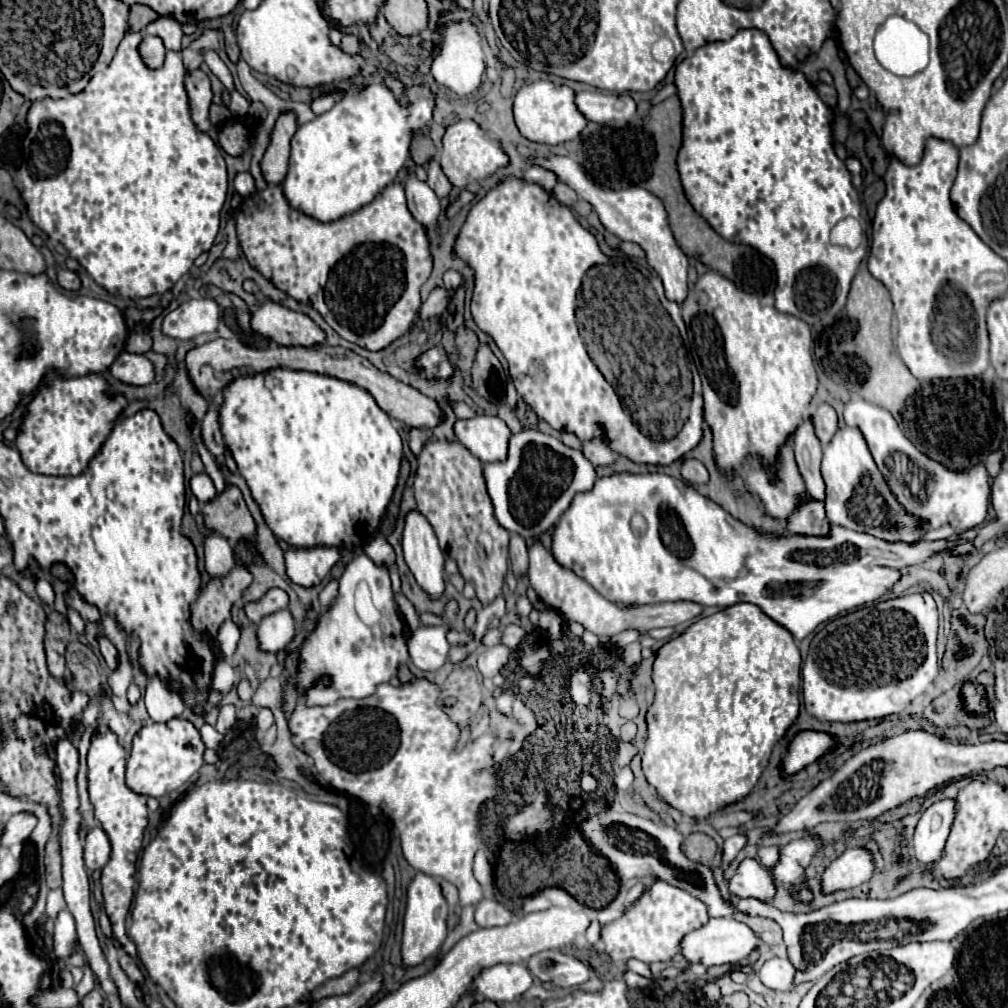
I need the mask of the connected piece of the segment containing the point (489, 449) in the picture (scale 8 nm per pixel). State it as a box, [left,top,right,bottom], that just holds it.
[454,415,512,463]

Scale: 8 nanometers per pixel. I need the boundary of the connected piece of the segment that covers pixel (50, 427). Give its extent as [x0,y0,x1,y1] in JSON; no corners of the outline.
[16,373,126,475]

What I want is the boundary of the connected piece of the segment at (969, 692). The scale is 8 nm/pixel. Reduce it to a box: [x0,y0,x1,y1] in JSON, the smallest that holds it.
[962,685,988,713]

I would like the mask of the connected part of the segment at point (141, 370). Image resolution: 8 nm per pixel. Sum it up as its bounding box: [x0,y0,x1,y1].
[108,353,154,385]

